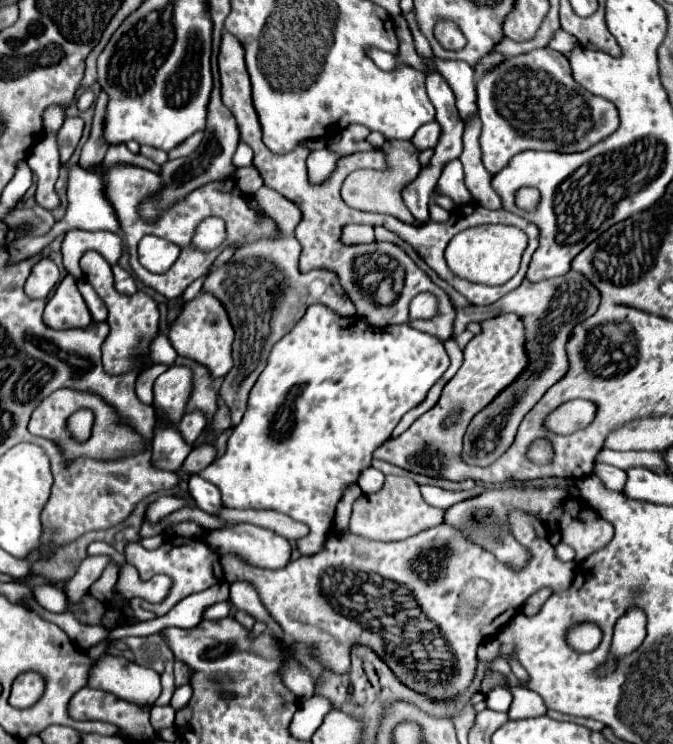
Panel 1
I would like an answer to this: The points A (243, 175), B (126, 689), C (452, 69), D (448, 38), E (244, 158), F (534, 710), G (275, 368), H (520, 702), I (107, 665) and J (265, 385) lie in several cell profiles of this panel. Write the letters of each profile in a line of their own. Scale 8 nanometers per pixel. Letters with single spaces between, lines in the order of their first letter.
A
B I
C
D
E
F H
G J

